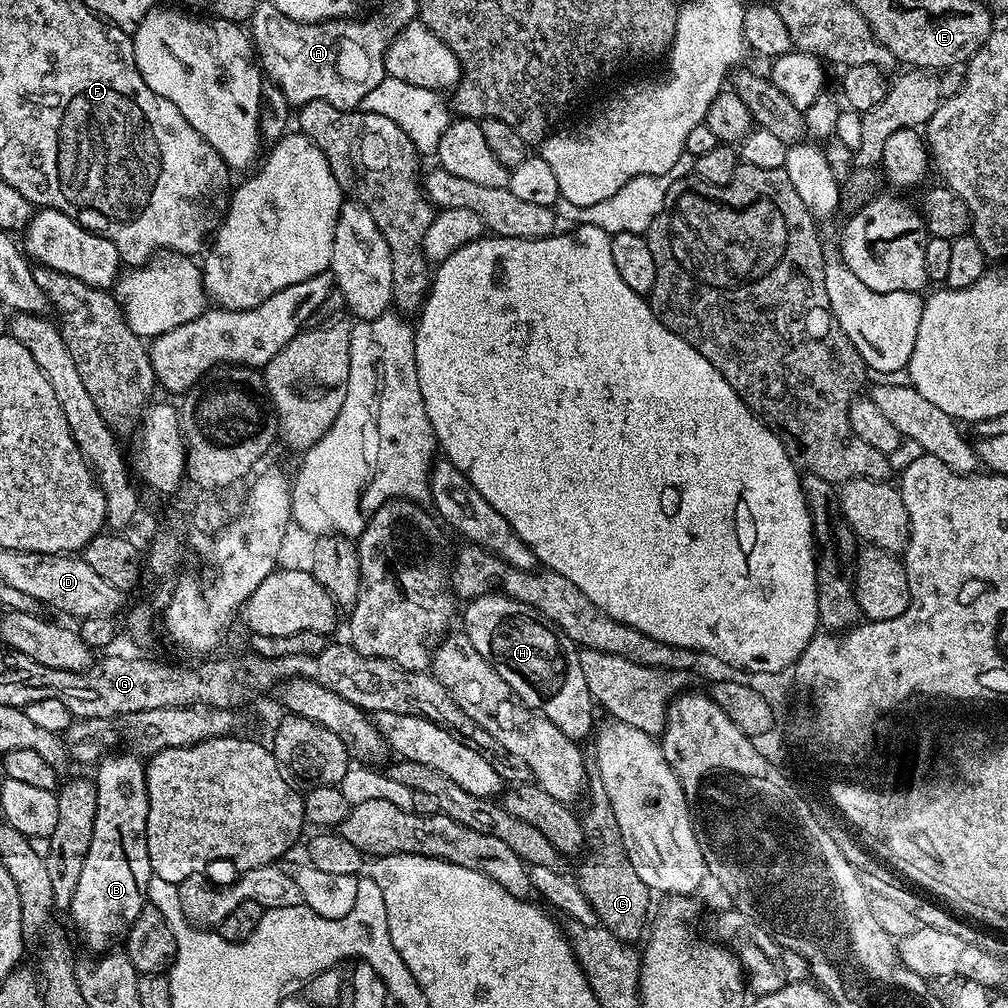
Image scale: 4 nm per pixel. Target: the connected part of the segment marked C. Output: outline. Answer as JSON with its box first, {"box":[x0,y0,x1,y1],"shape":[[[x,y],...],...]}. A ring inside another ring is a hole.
{"box":[574,778,653,942],"shape":[[[599,778],[591,781],[590,795],[587,797],[587,800],[588,805],[585,806],[584,812],[582,811],[580,816],[580,826],[584,833],[586,855],[579,861],[579,863],[581,862],[580,873],[575,873],[574,879],[579,884],[582,894],[586,894],[590,906],[594,906],[594,910],[598,914],[603,928],[610,930],[610,934],[614,934],[620,940],[636,942],[640,935],[640,939],[645,935],[646,929],[649,927],[650,912],[648,916],[648,907],[652,904],[653,893],[649,891],[647,884],[638,878],[638,873],[634,870],[633,863],[630,862],[626,846],[623,845],[622,832],[619,830],[618,821],[614,816],[614,810],[611,809],[611,803],[607,798],[606,790],[603,789],[603,784]]]}

